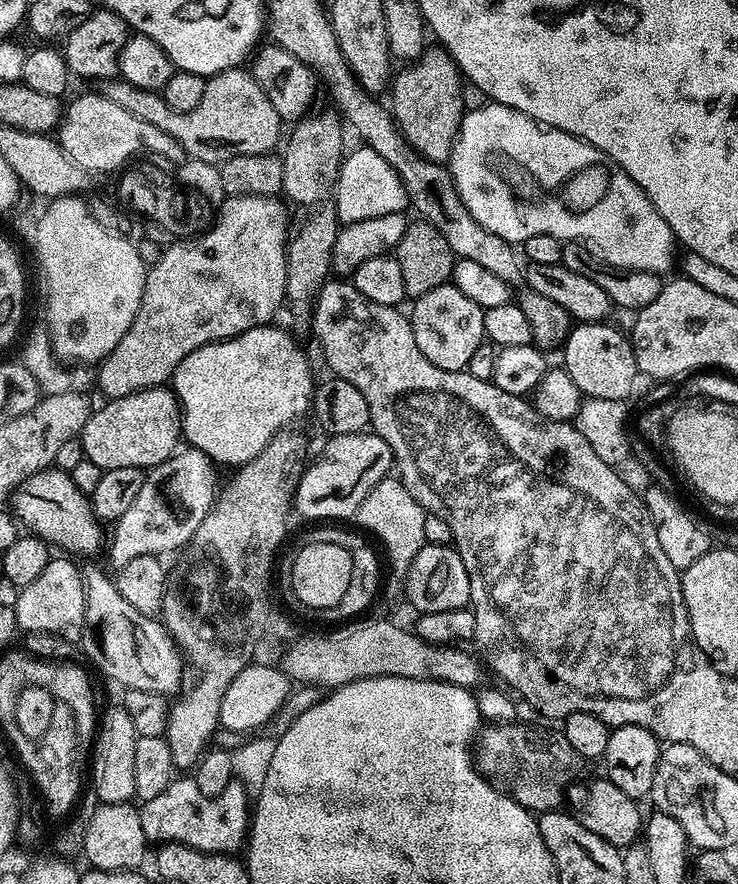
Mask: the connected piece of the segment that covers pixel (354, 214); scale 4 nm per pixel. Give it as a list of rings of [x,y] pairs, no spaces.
[[[359,147],[353,152],[351,149],[343,157],[340,173],[336,175],[334,207],[336,219],[341,225],[353,224],[366,218],[382,218],[382,214],[404,212],[409,207],[408,192],[402,178],[386,162],[386,158],[374,154],[370,147]]]

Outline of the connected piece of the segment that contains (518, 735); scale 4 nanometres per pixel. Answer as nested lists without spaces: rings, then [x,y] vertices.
[[[520,723],[485,725],[476,740],[474,766],[488,783],[499,792],[511,796],[527,810],[538,814],[553,811],[563,803],[576,755],[563,732],[559,736],[552,736],[554,728],[549,725]]]

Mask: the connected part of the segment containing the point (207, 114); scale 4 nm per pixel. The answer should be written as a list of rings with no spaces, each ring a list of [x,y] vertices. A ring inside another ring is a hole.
[[[243,67],[227,68],[217,72],[215,76],[207,77],[202,102],[198,102],[198,106],[194,106],[194,110],[189,112],[170,110],[160,92],[142,90],[122,78],[103,81],[102,95],[110,98],[114,106],[130,110],[134,118],[142,118],[142,122],[158,126],[158,130],[177,140],[191,159],[207,164],[219,166],[238,154],[270,152],[277,147],[276,143],[281,143],[282,121],[278,110],[274,110],[270,98],[266,98],[262,86],[258,86],[251,71]]]

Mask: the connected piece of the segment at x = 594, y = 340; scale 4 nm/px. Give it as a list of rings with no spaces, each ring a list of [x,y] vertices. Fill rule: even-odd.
[[[580,322],[568,334],[562,345],[564,371],[574,378],[574,386],[585,397],[610,398],[611,400],[627,401],[632,387],[636,384],[638,369],[631,339],[624,336],[608,322]]]

